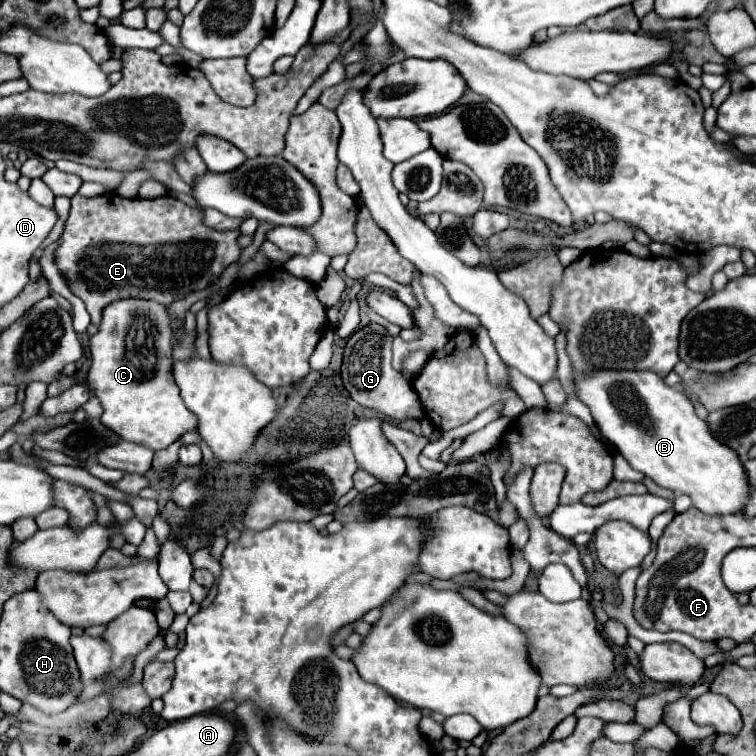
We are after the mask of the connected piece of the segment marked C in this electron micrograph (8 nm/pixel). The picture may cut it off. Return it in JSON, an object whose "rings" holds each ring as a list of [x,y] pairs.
{"rings":[[[119,300],[103,310],[103,322],[99,332],[91,336],[91,368],[87,382],[103,406],[101,422],[105,428],[113,430],[127,442],[143,444],[153,452],[171,446],[185,432],[197,428],[195,414],[187,410],[179,396],[179,388],[171,376],[171,348],[173,348],[173,328],[169,326],[169,316],[165,306],[151,300]]]}

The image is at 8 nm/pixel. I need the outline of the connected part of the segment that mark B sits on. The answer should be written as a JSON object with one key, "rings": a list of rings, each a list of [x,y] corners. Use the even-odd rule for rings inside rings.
{"rings":[[[587,372],[575,380],[575,398],[583,402],[595,420],[601,436],[639,472],[649,476],[655,484],[671,488],[675,494],[687,494],[693,498],[693,506],[707,514],[731,514],[745,506],[747,494],[753,490],[747,484],[745,468],[739,456],[719,444],[705,420],[701,420],[691,400],[677,388],[671,388],[655,372]]]}

